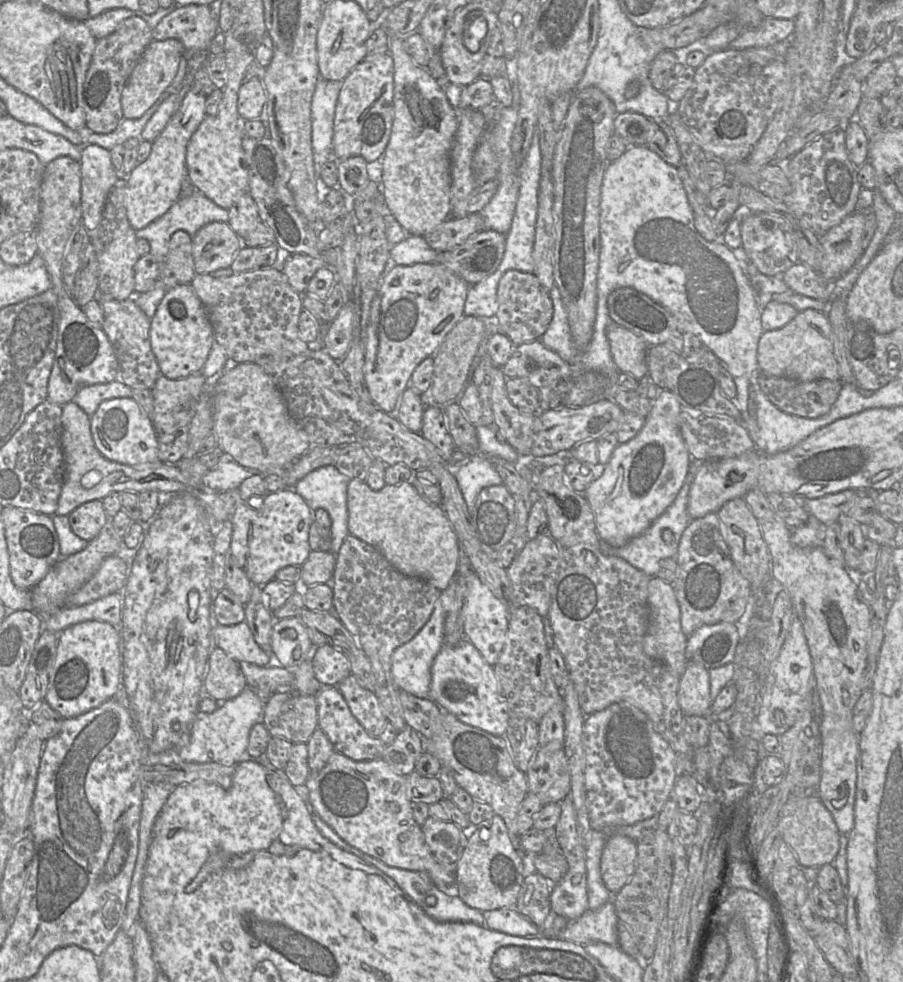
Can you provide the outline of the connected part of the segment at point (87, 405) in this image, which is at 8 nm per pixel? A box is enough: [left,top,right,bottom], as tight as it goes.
[71,378,131,416]

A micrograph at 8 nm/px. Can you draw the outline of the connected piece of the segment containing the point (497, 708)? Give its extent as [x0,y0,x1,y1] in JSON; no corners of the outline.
[430,639,511,736]

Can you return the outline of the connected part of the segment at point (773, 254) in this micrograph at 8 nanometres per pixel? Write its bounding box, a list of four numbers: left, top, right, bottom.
[741,212,801,276]

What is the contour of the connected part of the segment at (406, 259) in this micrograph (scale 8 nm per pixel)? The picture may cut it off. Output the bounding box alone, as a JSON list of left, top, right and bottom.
[390,235,438,265]

